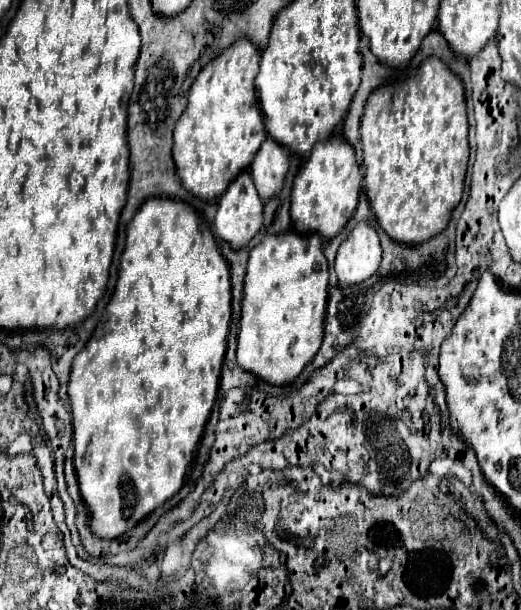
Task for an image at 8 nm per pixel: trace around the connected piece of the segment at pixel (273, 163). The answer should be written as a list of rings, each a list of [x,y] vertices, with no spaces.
[[[269,136],[265,138],[251,164],[251,176],[261,198],[267,200],[281,190],[289,170],[289,156],[289,148],[281,148],[281,144],[269,140]]]

